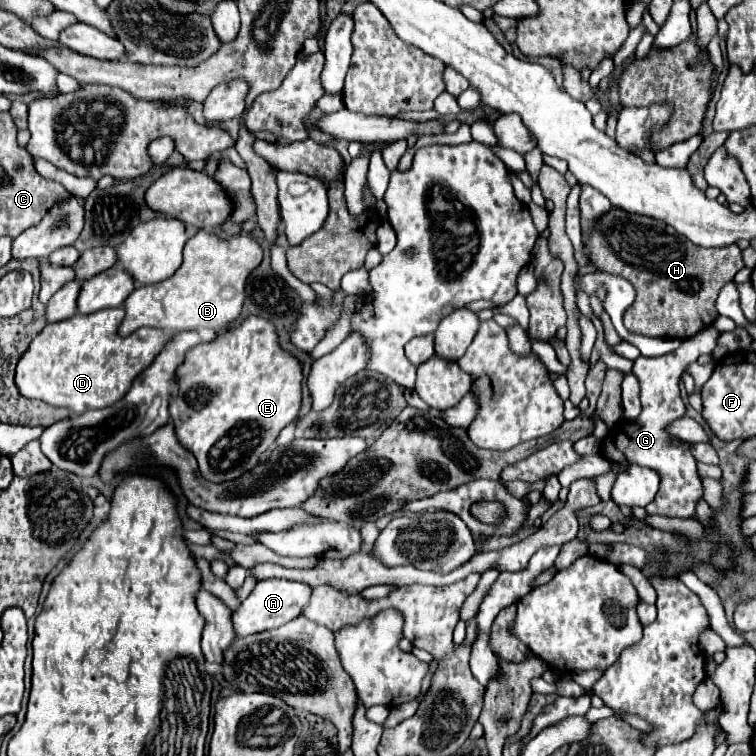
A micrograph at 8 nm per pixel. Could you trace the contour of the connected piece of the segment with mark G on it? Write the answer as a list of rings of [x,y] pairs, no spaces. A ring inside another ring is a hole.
[[[706,328],[698,332],[692,338],[686,338],[678,350],[648,358],[640,356],[634,360],[634,374],[640,382],[640,400],[642,400],[642,412],[636,420],[618,422],[610,436],[602,442],[602,456],[610,462],[624,462],[624,464],[636,464],[652,468],[660,474],[660,490],[656,498],[646,506],[646,512],[660,514],[660,516],[676,516],[676,518],[694,518],[696,516],[696,504],[704,498],[704,486],[698,476],[696,458],[692,456],[690,442],[674,438],[666,428],[674,420],[682,418],[686,414],[686,406],[680,398],[678,382],[684,372],[684,368],[698,360],[702,354],[710,354],[716,348],[716,336],[718,330]],[[680,442],[680,444],[676,444]]]

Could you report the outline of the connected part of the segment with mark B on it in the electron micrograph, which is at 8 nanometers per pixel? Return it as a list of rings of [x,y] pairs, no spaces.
[[[198,230],[184,246],[182,266],[158,284],[138,286],[126,300],[126,316],[118,326],[120,336],[128,336],[142,326],[182,332],[194,330],[204,342],[212,341],[220,330],[240,315],[244,302],[244,286],[250,270],[262,262],[262,248],[250,236],[234,236],[222,240],[212,232]]]

